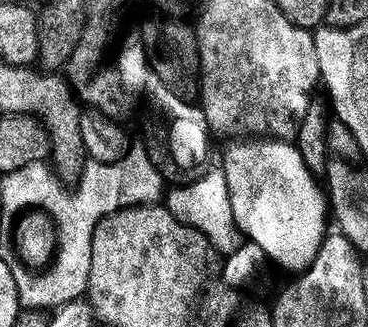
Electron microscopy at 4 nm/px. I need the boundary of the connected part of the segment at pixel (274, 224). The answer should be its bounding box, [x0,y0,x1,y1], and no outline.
[223,139,325,265]

